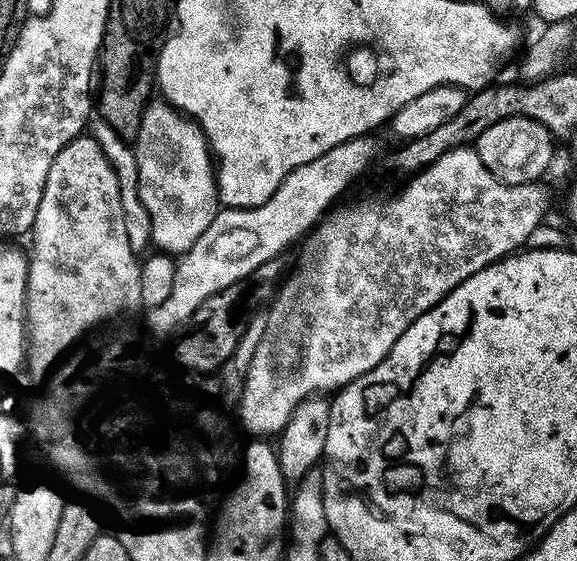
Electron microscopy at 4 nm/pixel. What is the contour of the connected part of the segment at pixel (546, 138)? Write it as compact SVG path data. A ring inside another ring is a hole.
M511 116L507 120L499 120L499 124L491 124L487 132L480 134L475 149L491 176L509 186L518 186L541 180L545 169L553 162L553 145L553 134L539 120L527 116Z

